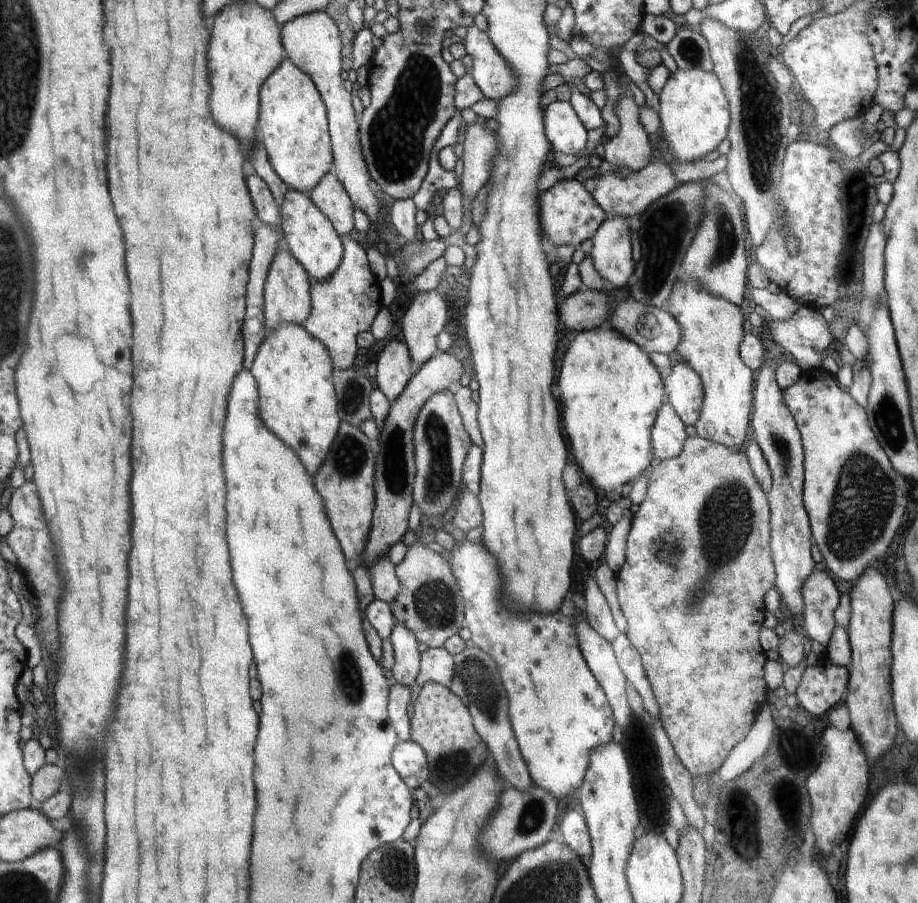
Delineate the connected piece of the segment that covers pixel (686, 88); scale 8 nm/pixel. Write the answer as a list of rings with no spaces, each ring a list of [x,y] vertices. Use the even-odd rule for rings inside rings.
[[[698,66],[689,70],[676,70],[658,94],[657,114],[661,121],[661,136],[667,148],[681,162],[696,162],[714,152],[728,134],[730,115],[728,98],[722,94],[721,82],[712,71]]]

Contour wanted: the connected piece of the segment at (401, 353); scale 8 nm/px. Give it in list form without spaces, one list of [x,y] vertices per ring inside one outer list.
[[[395,338],[377,356],[378,373],[375,377],[378,389],[392,404],[412,380],[410,363],[412,356],[408,346]]]

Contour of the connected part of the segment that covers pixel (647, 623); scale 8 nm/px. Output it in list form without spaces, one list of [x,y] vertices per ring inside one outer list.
[[[689,437],[683,445],[683,452],[674,459],[657,462],[651,468],[648,478],[646,498],[640,504],[640,510],[631,520],[630,535],[627,539],[625,564],[616,574],[617,600],[627,621],[627,638],[641,659],[641,664],[651,685],[651,690],[659,707],[659,720],[672,744],[678,759],[684,764],[692,777],[704,776],[717,772],[729,753],[741,742],[752,729],[760,706],[767,703],[767,682],[765,664],[767,656],[758,642],[758,632],[764,620],[764,594],[775,588],[776,566],[769,548],[771,529],[766,492],[757,480],[752,466],[744,451],[733,451],[725,445],[705,440],[702,437]]]

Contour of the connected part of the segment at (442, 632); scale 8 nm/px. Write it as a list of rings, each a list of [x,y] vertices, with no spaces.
[[[416,543],[409,547],[404,560],[395,566],[395,574],[399,581],[399,594],[390,605],[395,621],[412,629],[422,648],[442,647],[444,640],[456,634],[462,626],[461,592],[448,562]]]

